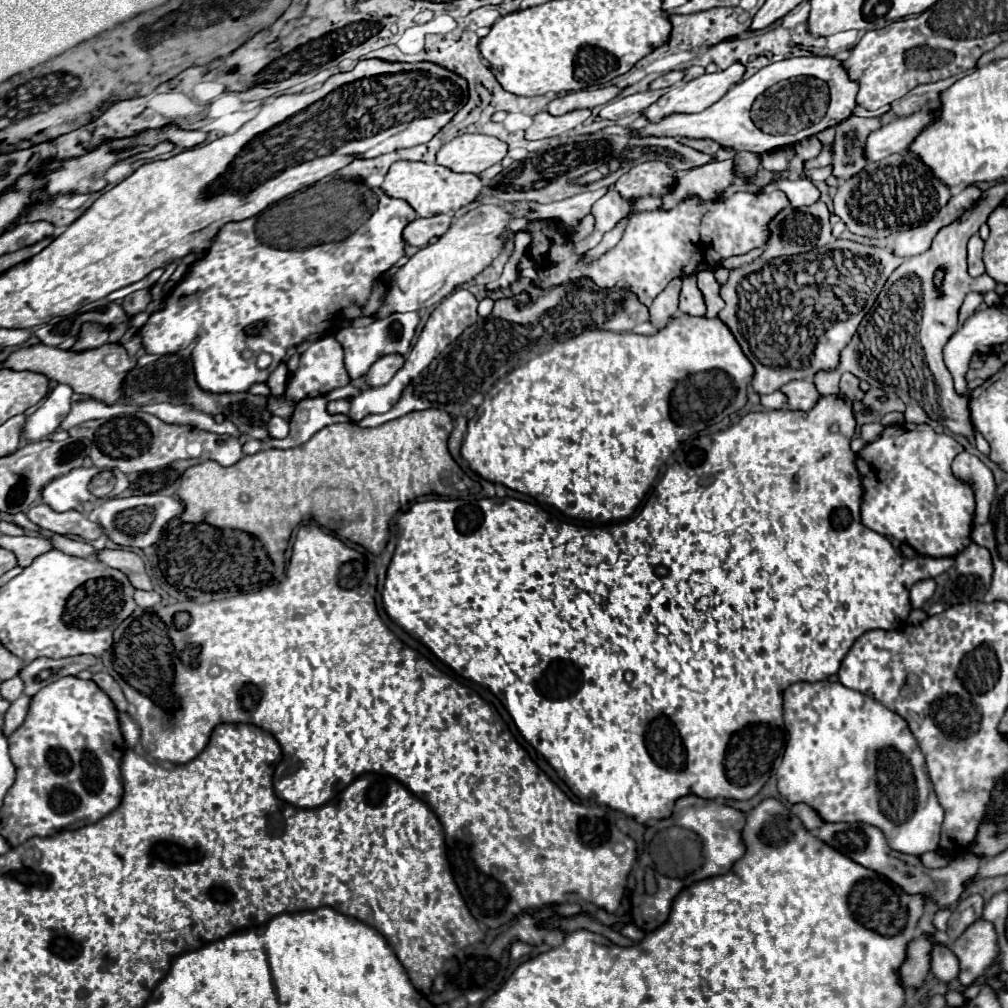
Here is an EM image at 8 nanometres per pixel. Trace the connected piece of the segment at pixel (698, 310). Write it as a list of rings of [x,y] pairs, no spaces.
[[[688,275],[682,279],[682,293],[680,293],[680,311],[686,315],[704,315],[704,299],[696,287],[696,277]]]

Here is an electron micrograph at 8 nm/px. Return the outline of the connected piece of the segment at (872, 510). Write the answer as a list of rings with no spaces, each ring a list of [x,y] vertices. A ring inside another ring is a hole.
[[[900,423],[886,427],[878,441],[866,445],[856,459],[856,467],[862,473],[864,503],[862,503],[862,523],[886,537],[894,537],[910,545],[918,555],[928,557],[956,557],[970,543],[972,517],[974,517],[974,493],[970,486],[954,479],[950,465],[964,447],[950,435],[938,435],[928,425]]]

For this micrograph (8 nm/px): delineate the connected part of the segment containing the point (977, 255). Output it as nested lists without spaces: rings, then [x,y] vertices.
[[[974,235],[968,243],[968,273],[971,277],[978,277],[984,273],[982,247],[984,247],[984,241],[978,235]]]

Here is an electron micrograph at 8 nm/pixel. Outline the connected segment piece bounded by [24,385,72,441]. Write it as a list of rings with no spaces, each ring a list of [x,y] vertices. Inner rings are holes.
[[[56,385],[54,391],[42,401],[38,411],[26,419],[24,437],[30,441],[40,441],[52,435],[62,419],[70,413],[72,405],[72,389],[66,385]]]

